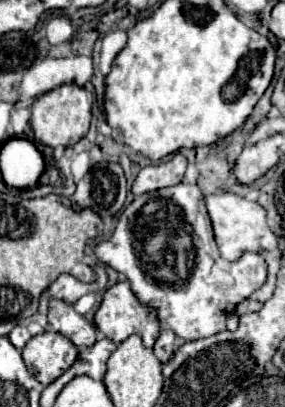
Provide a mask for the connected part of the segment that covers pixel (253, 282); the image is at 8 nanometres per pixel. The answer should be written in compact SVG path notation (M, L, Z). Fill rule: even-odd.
M174 185L164 189L164 195L140 195L122 211L114 235L96 247L96 257L126 275L132 291L144 303L152 303L158 309L158 317L164 329L172 329L184 341L196 341L210 337L226 329L226 315L236 309L236 305L248 299L266 281L266 261L258 253L244 253L238 261L226 261L220 257L212 233L212 223L204 205L204 195L198 185ZM152 199L166 199L174 203L186 223L192 227L192 251L194 259L170 259L170 255L142 255L134 247L134 217Z

